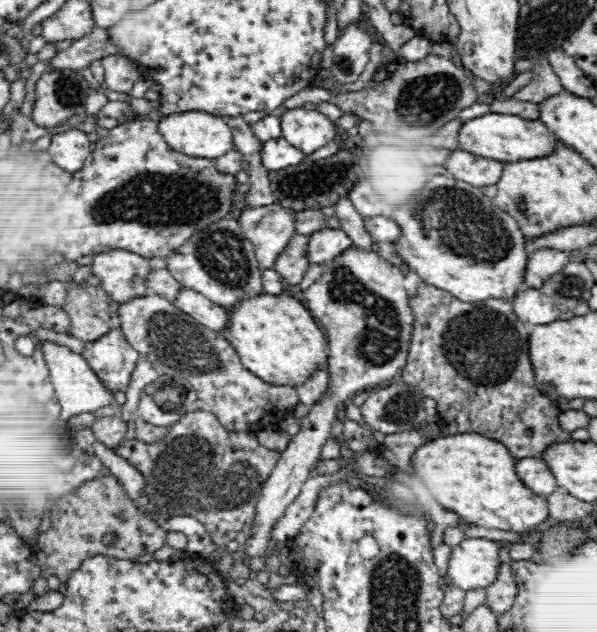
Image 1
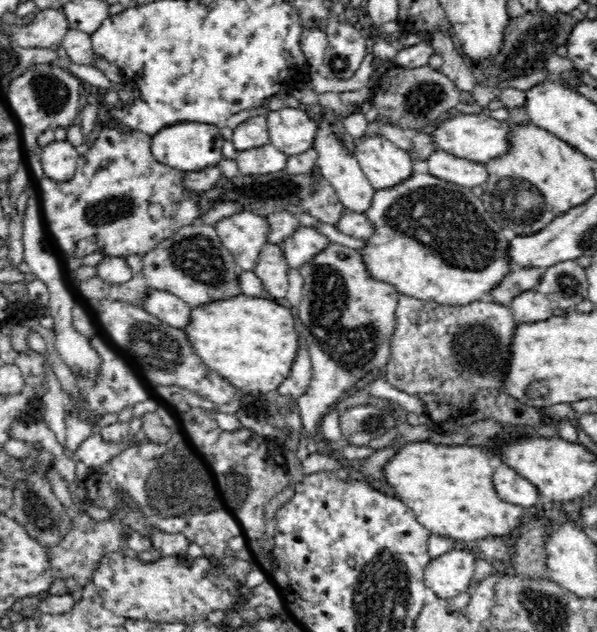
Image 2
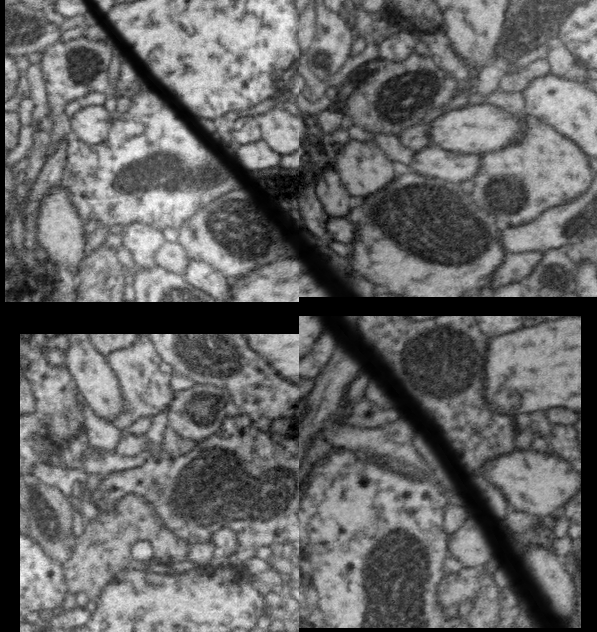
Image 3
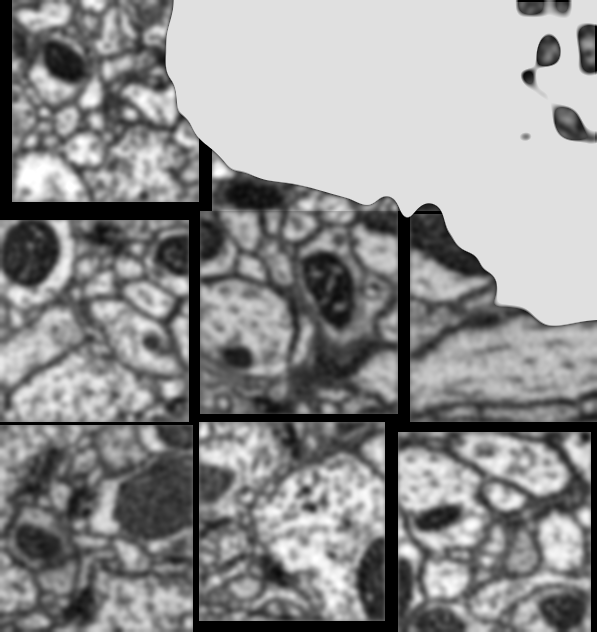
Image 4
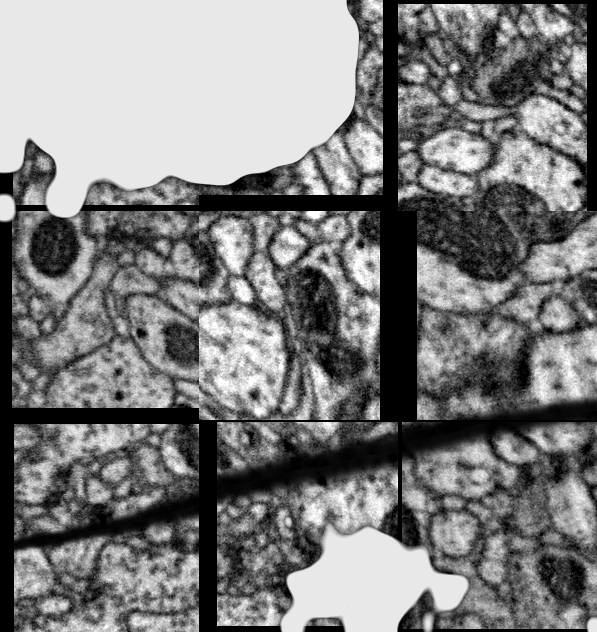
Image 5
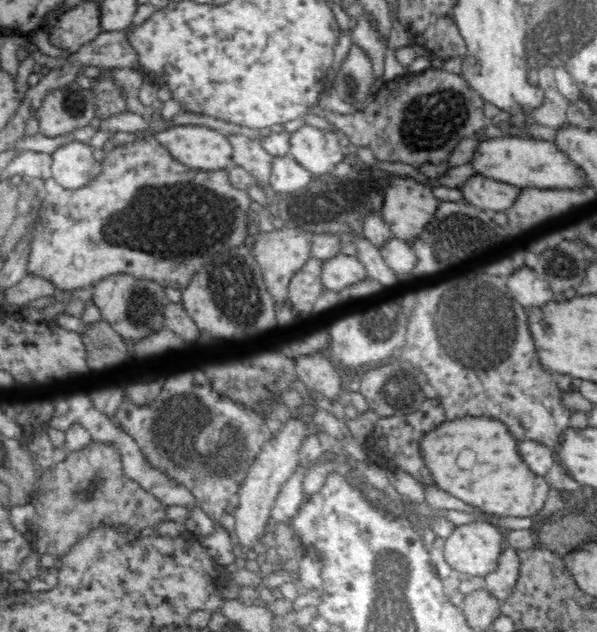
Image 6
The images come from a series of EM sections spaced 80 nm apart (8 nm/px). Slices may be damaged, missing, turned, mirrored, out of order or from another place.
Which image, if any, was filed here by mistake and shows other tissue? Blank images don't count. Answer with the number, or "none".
none

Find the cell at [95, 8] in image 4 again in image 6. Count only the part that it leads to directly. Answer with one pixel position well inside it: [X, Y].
[117, 11]

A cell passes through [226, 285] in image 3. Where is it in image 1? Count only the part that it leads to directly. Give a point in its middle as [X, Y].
[214, 317]

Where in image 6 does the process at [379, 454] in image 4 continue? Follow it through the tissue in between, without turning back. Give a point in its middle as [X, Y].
[478, 459]

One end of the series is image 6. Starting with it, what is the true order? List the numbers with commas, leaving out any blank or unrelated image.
6, 1, 3, 2, 5, 4

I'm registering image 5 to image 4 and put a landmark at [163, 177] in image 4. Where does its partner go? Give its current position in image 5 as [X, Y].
[167, 193]

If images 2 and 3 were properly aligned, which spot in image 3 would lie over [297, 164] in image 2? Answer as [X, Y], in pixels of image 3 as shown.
[285, 164]

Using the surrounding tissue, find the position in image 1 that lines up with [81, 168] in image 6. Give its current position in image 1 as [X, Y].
[76, 152]

